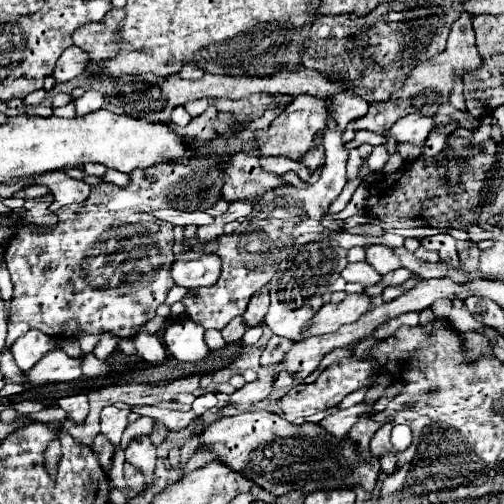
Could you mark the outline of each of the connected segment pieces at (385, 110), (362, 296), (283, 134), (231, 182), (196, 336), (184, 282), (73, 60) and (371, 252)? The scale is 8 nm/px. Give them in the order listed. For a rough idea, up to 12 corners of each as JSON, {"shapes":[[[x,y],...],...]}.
{"shapes":[[[472,15],[446,51],[420,63],[406,87],[372,103],[354,131],[382,133],[400,117],[436,115],[456,77],[482,67]],[[366,293],[326,303],[306,325],[306,337],[338,331],[372,309]],[[298,95],[266,131],[260,155],[302,159],[326,127],[324,99]],[[240,153],[226,163],[226,201],[260,199],[290,187],[260,159]],[[192,319],[170,323],[162,341],[178,361],[202,361],[210,349]],[[182,251],[170,265],[176,285],[210,287],[218,281],[220,259]],[[72,45],[60,55],[52,75],[58,83],[86,71],[88,53]],[[366,245],[366,261],[386,275],[400,265],[390,247]]]}

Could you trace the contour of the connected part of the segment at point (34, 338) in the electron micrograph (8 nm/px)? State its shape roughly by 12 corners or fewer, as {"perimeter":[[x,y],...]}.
{"perimeter":[[28,331],[10,351],[28,371],[60,341],[42,331]]}

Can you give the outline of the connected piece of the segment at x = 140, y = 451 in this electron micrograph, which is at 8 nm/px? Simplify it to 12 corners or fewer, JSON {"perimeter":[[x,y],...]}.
{"perimeter":[[148,435],[136,437],[126,447],[126,461],[152,483],[156,447]]}

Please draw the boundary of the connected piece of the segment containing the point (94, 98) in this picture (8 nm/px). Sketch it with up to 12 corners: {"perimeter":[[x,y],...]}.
{"perimeter":[[86,91],[74,99],[76,115],[98,111],[104,95],[98,91]]}

